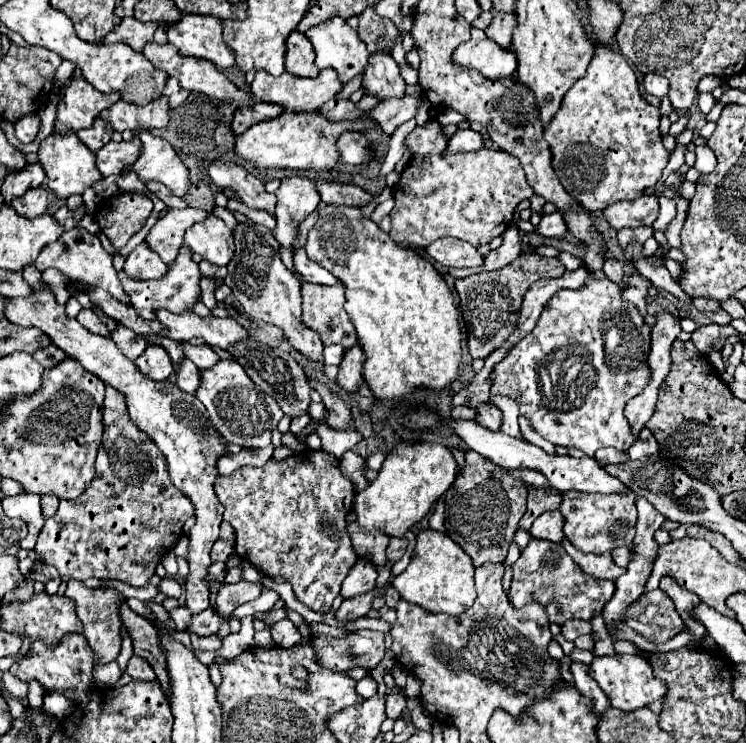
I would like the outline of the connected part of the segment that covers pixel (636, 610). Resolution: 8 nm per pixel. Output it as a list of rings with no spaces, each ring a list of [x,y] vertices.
[[[661,588],[643,594],[627,610],[625,620],[627,626],[631,626],[643,638],[655,644],[663,644],[675,638],[675,634],[679,634],[681,630],[685,630],[685,624],[677,614],[673,600]]]

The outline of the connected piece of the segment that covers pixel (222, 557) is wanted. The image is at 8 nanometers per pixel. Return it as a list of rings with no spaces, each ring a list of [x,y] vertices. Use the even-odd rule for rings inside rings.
[[[217,540],[211,548],[211,560],[213,562],[225,562],[229,554],[235,552],[235,546],[233,542],[227,542],[227,540]]]

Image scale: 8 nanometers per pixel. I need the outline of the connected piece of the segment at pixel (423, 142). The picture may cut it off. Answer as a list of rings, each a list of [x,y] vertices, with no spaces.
[[[427,122],[423,126],[417,126],[405,138],[405,146],[411,148],[413,158],[409,162],[409,168],[403,170],[399,182],[393,186],[395,208],[391,210],[393,226],[389,232],[393,242],[401,248],[425,248],[443,236],[455,236],[459,240],[471,242],[473,246],[489,244],[495,236],[501,236],[511,226],[517,204],[535,194],[525,180],[525,172],[519,160],[503,150],[481,148],[477,152],[451,154],[443,158],[441,152],[447,146],[447,138],[441,134],[439,122]]]

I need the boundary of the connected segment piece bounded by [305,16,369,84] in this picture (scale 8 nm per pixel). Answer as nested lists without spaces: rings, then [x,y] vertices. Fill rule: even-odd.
[[[331,18],[305,34],[315,48],[317,68],[335,68],[341,84],[365,72],[369,60],[365,42],[359,40],[357,32],[343,18]]]

